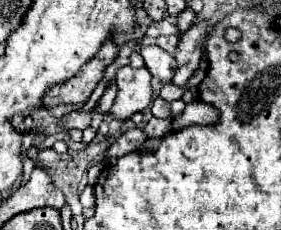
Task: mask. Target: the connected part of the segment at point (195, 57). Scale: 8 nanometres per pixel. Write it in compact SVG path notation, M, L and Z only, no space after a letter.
M196 24L196 26L192 26L188 32L184 32L180 36L180 42L178 42L176 54L174 54L178 66L176 66L176 72L174 72L176 74L174 80L170 80L172 84L184 86L186 80L198 70L200 56L204 52L202 44L204 44L206 36L208 36L206 24Z

